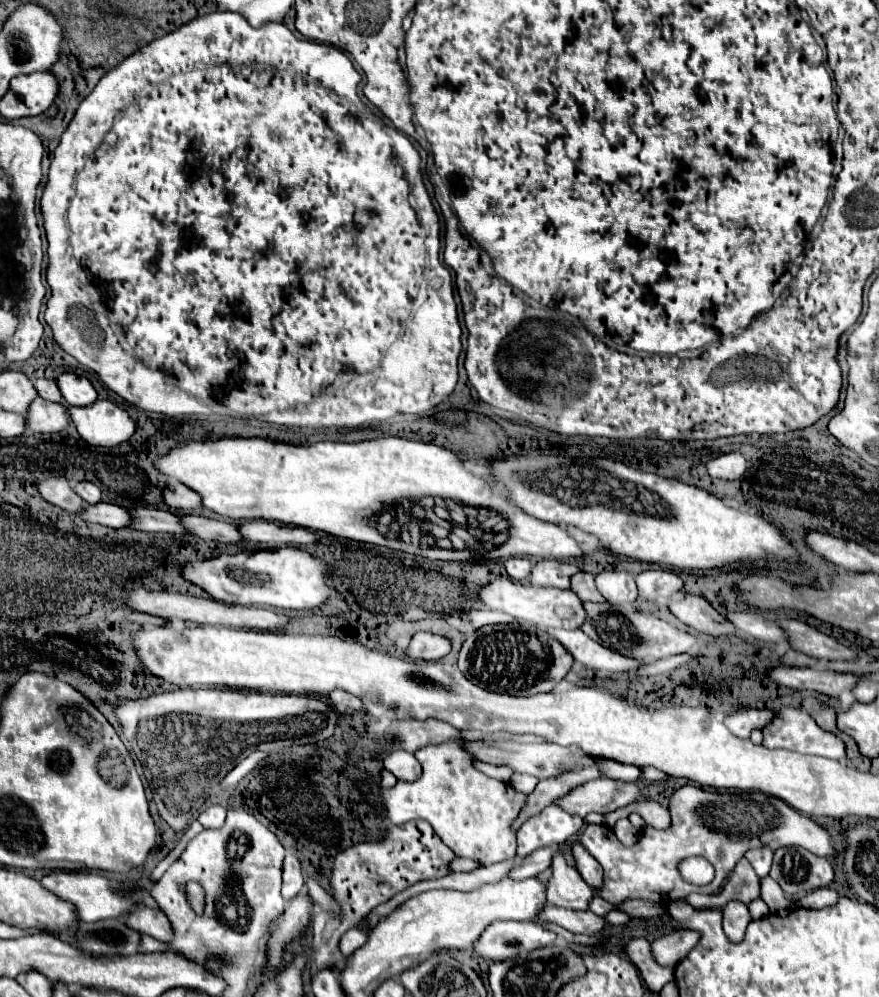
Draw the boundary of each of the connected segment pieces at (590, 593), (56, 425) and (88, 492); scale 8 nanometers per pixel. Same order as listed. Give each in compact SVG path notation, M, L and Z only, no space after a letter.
M577 573L571 579L571 589L581 601L593 601L593 603L605 601L605 597L597 591L595 575L591 575L591 573Z
M35 397L35 401L31 401L25 413L25 421L27 429L35 433L55 433L71 425L71 421L67 421L65 405L43 401L41 397Z
M89 481L79 483L79 485L75 487L75 493L77 493L83 501L87 501L89 505L95 505L95 503L101 501L101 489L99 489L97 485L89 483Z

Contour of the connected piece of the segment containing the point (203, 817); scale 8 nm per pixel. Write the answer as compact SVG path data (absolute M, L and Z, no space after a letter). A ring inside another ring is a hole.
M211 805L211 807L207 807L207 809L197 817L197 821L199 821L205 829L219 829L219 827L225 823L225 813L227 813L225 807L221 807L221 805Z

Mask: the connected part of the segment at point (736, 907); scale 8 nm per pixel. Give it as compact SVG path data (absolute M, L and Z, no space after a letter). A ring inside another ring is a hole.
M733 901L733 903L725 905L721 911L723 911L723 931L725 931L727 939L733 941L733 943L743 941L745 929L747 929L747 925L751 921L747 905Z

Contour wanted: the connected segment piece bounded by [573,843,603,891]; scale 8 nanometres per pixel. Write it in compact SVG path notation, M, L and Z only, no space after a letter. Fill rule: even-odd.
M579 843L573 845L573 853L575 853L575 861L577 861L577 871L581 873L585 883L591 889L597 891L603 885L603 869L601 869L601 865L585 849L579 849Z

